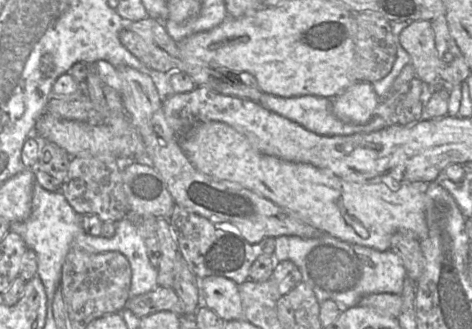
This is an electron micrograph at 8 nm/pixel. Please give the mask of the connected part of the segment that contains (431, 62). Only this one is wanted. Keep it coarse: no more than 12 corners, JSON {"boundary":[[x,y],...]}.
{"boundary":[[431,21],[400,34],[416,76],[435,88],[439,58]]}

